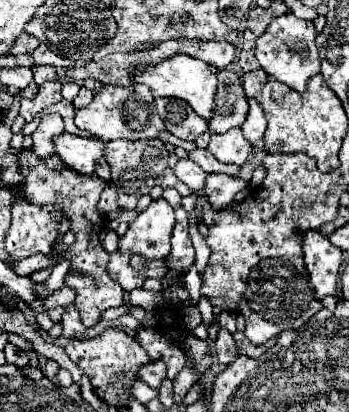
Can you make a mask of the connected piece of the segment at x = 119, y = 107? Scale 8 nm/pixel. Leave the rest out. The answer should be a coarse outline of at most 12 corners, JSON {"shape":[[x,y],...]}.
{"shape":[[143,84],[103,86],[75,108],[79,130],[103,142],[165,130]]}

